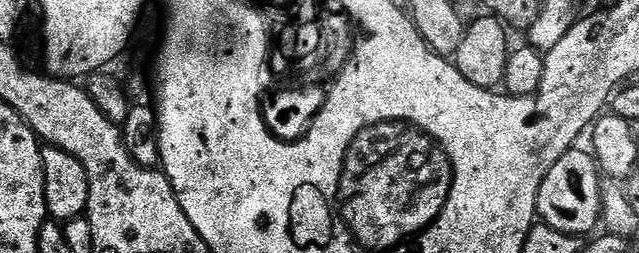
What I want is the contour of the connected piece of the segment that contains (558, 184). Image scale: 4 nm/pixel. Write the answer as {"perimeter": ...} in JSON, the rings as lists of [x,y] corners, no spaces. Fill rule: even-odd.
{"perimeter":[[[574,149],[559,157],[559,161],[551,165],[551,173],[543,177],[537,198],[540,222],[551,225],[551,229],[559,229],[559,233],[578,237],[585,237],[588,231],[598,230],[596,227],[601,223],[603,206],[603,175],[596,158],[588,150],[585,151]]]}

